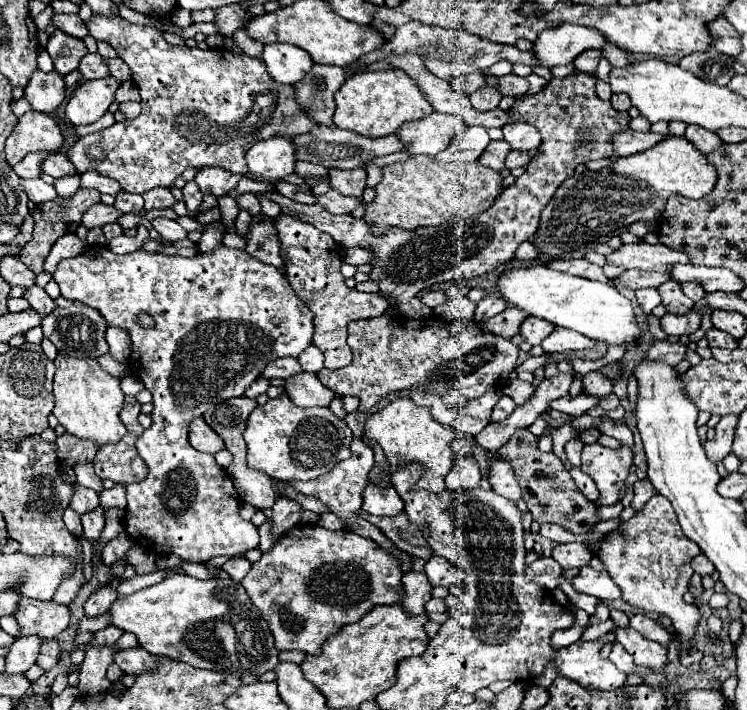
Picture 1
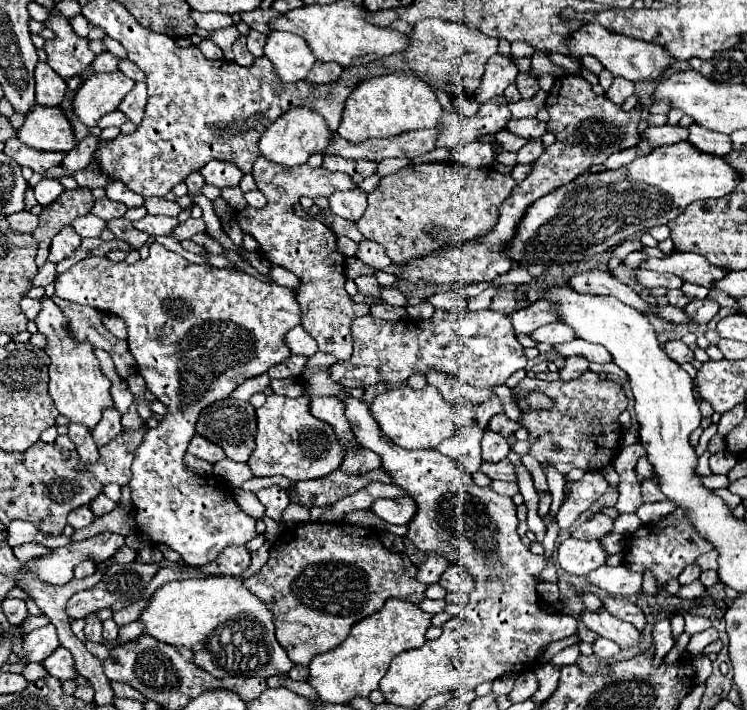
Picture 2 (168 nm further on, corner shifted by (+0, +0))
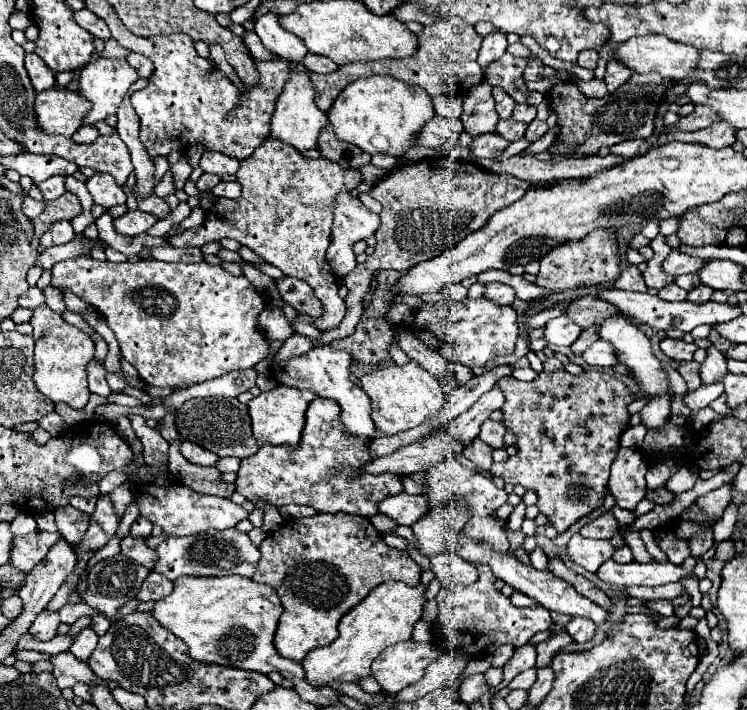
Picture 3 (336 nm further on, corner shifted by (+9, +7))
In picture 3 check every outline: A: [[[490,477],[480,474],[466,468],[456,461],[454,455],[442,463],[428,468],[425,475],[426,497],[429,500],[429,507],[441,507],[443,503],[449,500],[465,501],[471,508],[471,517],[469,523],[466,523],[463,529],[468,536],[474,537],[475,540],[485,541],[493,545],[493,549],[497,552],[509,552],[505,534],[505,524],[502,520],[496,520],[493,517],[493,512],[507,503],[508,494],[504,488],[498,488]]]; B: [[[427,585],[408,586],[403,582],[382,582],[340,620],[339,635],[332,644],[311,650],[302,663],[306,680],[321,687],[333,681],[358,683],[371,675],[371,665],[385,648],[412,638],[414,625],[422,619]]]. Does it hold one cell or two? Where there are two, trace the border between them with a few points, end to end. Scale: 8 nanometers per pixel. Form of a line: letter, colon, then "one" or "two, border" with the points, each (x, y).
A: one
B: one

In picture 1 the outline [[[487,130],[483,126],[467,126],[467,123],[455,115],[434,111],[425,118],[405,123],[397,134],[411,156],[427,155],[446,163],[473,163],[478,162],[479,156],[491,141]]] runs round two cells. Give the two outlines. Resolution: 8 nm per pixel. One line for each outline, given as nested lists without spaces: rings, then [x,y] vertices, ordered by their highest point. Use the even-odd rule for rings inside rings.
[[[434,111],[425,118],[405,123],[397,134],[411,156],[434,157],[447,148],[455,134],[464,133],[467,128],[467,123],[459,117]]]
[[[468,126],[464,133],[455,134],[444,151],[434,155],[435,160],[441,162],[478,162],[491,139],[488,129],[483,126]]]

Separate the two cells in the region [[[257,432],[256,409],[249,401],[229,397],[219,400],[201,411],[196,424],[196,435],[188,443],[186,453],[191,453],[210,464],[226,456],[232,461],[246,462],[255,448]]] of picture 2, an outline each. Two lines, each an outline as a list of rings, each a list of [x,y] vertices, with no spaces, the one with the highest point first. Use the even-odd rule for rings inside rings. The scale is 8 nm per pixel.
[[[232,396],[205,407],[196,424],[196,434],[203,435],[210,442],[220,445],[225,451],[225,455],[237,462],[249,460],[255,448],[256,432],[256,409],[249,401],[236,399]]]
[[[196,434],[188,443],[186,453],[191,453],[199,459],[208,461],[210,464],[225,459],[225,451],[220,445],[210,442],[203,435]]]

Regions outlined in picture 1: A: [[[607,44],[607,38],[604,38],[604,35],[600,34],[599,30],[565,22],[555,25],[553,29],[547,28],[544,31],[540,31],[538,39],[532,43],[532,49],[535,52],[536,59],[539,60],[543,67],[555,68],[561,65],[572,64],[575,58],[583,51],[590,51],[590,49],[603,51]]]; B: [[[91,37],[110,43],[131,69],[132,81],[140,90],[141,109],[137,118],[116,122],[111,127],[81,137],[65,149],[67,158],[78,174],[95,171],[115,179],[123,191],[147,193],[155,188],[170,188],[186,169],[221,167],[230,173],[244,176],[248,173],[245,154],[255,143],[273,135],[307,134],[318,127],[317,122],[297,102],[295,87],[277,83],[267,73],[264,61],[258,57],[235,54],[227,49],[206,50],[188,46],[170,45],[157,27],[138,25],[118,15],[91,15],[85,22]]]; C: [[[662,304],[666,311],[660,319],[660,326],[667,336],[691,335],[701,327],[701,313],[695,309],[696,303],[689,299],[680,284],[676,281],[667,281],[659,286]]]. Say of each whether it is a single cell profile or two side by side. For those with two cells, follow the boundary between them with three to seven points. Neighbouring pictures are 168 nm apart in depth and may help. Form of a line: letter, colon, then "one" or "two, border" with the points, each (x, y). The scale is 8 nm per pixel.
A: one
B: one
C: two, border (694, 308), (682, 314), (668, 312)

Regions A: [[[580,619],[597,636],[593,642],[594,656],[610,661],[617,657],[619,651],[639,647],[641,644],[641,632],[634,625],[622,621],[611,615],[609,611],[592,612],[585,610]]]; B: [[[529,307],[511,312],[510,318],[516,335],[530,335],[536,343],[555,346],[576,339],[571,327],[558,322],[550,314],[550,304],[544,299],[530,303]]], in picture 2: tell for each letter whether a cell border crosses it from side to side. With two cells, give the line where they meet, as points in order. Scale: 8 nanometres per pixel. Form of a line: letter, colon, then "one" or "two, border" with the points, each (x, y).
A: two, border (599, 636), (608, 638), (622, 649)
B: two, border (556, 321), (546, 322), (536, 327), (530, 334)

